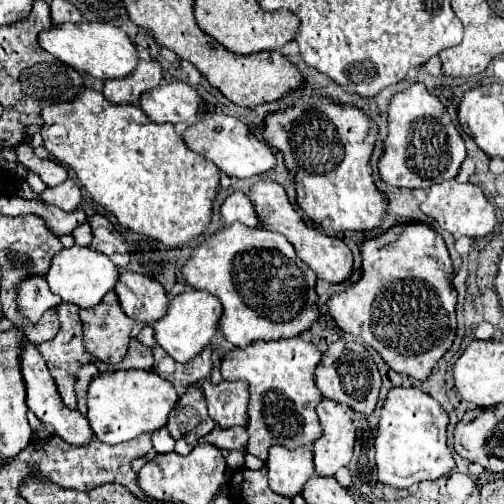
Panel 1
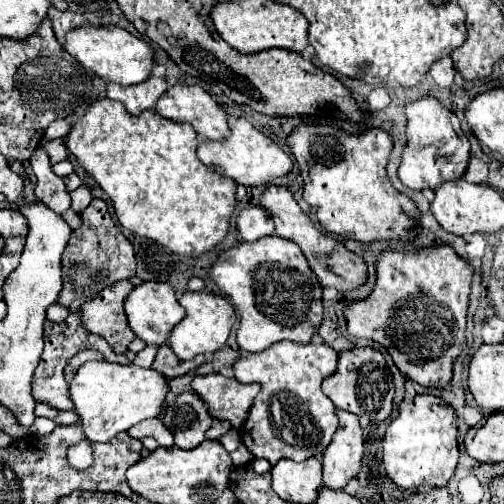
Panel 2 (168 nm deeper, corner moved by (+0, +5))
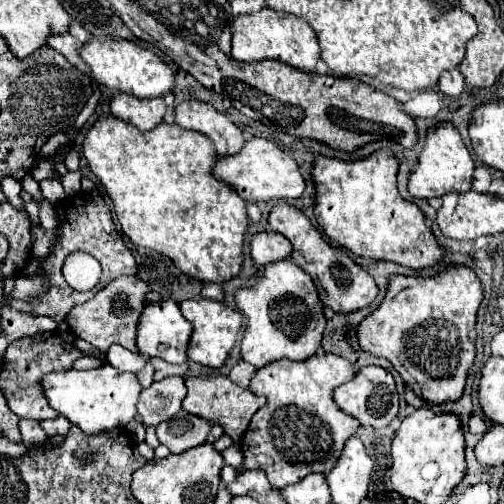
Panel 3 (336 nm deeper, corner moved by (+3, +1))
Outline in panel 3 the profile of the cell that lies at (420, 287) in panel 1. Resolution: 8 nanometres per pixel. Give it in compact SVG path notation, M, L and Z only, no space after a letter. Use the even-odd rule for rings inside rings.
M448 265L430 277L390 275L382 303L358 325L358 343L364 351L388 359L422 399L456 401L474 363L476 349L468 341L468 331L474 329L482 297L482 285L466 265Z

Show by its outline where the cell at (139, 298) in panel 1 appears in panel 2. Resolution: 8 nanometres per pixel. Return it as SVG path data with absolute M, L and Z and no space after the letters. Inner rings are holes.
M147 281L129 293L129 297L125 299L125 313L131 331L147 345L157 347L169 343L169 333L173 331L173 325L177 325L185 317L185 309L179 305L173 287L169 283L153 283L153 281Z

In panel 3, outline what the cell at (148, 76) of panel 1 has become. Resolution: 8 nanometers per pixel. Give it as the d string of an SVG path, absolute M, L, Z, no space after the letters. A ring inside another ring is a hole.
M118 93L110 101L110 113L126 123L136 125L142 131L150 131L164 119L166 103L162 97L138 99L134 95Z

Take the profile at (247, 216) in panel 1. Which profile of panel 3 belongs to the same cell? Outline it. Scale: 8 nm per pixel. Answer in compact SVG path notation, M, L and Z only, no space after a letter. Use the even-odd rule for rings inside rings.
M256 233L250 241L250 255L256 265L266 265L270 261L280 261L290 257L290 241L280 233Z

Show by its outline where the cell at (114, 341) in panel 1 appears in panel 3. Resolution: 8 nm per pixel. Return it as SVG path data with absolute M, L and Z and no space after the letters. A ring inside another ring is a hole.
M136 275L118 277L110 285L106 285L102 291L98 291L92 299L74 307L68 313L66 323L70 325L72 333L78 339L88 341L90 345L100 349L102 353L106 353L108 347L114 343L136 353L138 349L136 349L136 341L134 341L134 329L138 325L138 313L142 311L142 305L146 301L146 297L144 297L146 291L148 291L148 285L140 277L136 277Z

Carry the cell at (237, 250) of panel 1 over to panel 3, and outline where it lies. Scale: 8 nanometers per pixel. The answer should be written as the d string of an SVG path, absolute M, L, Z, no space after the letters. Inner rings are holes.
M282 259L258 267L256 285L236 289L236 307L246 317L242 337L242 359L254 367L264 367L278 359L306 359L320 349L326 317L312 277L292 259Z

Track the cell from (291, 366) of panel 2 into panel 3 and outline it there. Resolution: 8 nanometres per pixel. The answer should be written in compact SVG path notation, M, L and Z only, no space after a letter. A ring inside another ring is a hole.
M314 353L304 361L278 359L252 375L250 391L264 395L266 405L260 407L244 437L242 469L260 469L268 475L274 489L302 481L308 473L328 473L344 449L344 441L356 433L358 421L342 413L332 401L332 389L350 381L356 369L334 353Z

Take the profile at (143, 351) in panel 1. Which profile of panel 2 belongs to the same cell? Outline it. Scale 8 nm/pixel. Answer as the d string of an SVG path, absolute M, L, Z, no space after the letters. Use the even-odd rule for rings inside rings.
M71 313L65 321L61 323L51 323L51 321L45 321L45 349L43 349L43 355L41 355L41 361L35 369L35 375L33 375L33 397L35 401L39 403L47 403L49 407L53 409L59 409L59 411L69 411L73 409L73 403L69 399L69 391L67 391L67 383L65 383L65 375L63 375L63 369L67 365L67 361L77 355L79 351L83 349L99 349L105 357L105 361L113 361L113 363L133 363L135 359L135 353L131 351L125 351L125 353L113 353L113 349L109 349L109 345L97 337L97 335L91 335L83 325L81 325L81 313Z

